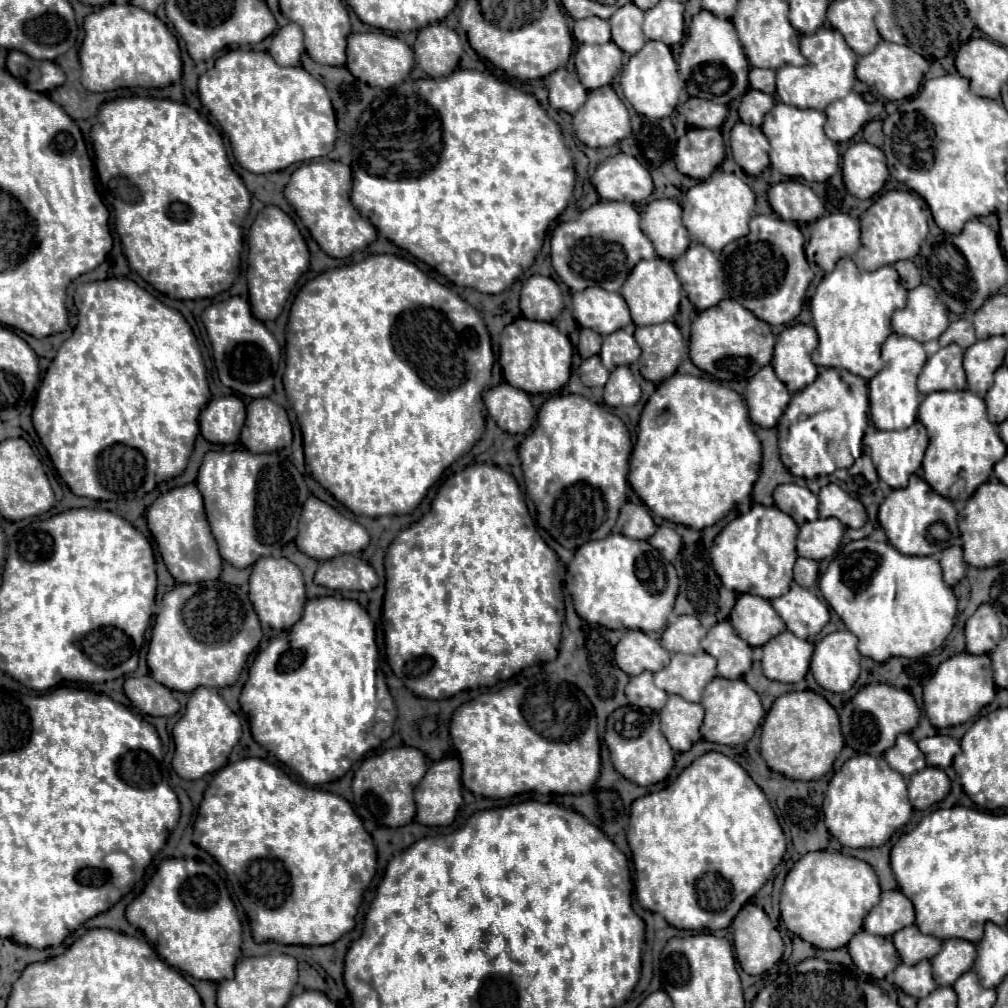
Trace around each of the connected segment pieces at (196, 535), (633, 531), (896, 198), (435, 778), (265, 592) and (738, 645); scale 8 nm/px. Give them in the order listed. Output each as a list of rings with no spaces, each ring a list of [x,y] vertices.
[[[185,484],[161,494],[147,510],[147,526],[159,546],[161,558],[177,582],[193,584],[205,580],[217,580],[221,574],[221,556],[217,542],[211,534],[209,522],[203,510],[203,498],[195,484]]]
[[[627,502],[623,508],[621,508],[621,514],[619,514],[619,520],[617,520],[617,530],[629,538],[635,538],[635,540],[647,540],[655,530],[655,522],[649,514],[649,510],[643,506],[643,504],[633,504],[633,502]]]
[[[889,190],[883,192],[875,204],[861,216],[861,242],[869,252],[859,252],[855,264],[861,270],[877,270],[899,260],[911,260],[921,250],[929,233],[929,209],[925,201],[914,191]]]
[[[443,758],[433,762],[415,788],[417,822],[425,826],[449,826],[461,806],[461,762]]]
[[[267,556],[257,560],[253,564],[253,572],[249,578],[249,600],[261,624],[267,624],[277,632],[289,630],[301,618],[303,606],[307,602],[301,570],[287,558]]]
[[[729,622],[715,624],[701,640],[701,646],[717,658],[717,672],[723,678],[737,680],[751,668],[751,646],[735,634]]]

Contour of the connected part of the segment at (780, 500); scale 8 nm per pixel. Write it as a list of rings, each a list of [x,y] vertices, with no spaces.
[[[781,484],[773,492],[775,506],[787,512],[799,526],[811,520],[817,520],[817,496],[807,486]]]

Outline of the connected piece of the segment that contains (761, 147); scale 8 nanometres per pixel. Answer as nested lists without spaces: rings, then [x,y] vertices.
[[[737,122],[731,130],[731,150],[735,162],[749,174],[759,176],[769,166],[769,140],[761,128]]]

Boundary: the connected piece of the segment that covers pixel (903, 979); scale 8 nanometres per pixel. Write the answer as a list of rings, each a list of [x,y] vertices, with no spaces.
[[[921,960],[919,964],[913,964],[913,966],[901,962],[891,974],[891,982],[895,982],[905,994],[913,998],[925,998],[929,992],[937,988],[931,976],[929,960]]]

